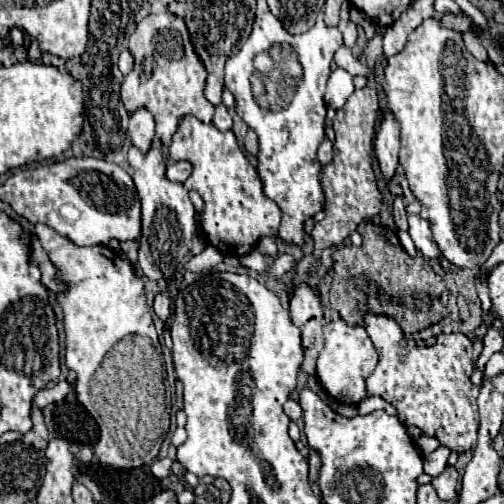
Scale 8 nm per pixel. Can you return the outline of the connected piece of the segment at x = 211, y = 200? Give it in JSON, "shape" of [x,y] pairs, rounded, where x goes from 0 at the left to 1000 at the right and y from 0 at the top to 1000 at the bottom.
{"shape":[[[369,226],[353,242],[353,258],[341,270],[341,286],[337,286],[333,310],[345,321],[373,317],[385,329],[385,341],[365,361],[365,369],[373,377],[389,377],[401,389],[401,397],[405,397],[405,425],[401,425],[405,464],[413,472],[413,480],[421,488],[429,488],[440,504],[452,504],[452,508],[484,508],[484,504],[492,504],[508,488],[508,480],[516,472],[524,472],[524,468],[544,472],[552,464],[552,448],[556,448],[560,421],[556,421],[552,405],[524,385],[520,361],[516,361],[504,329],[496,325],[496,317],[488,313],[488,306],[472,290],[472,278],[468,278],[468,270],[460,262],[437,262],[425,246],[405,246],[389,230]]]}

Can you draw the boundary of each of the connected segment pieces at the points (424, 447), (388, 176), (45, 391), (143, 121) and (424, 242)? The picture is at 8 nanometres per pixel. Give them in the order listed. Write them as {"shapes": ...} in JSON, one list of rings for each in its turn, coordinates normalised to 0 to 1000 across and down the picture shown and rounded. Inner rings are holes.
{"shapes":[[[[833,865],[833,869],[825,873],[825,885],[837,893],[841,905],[849,905],[853,897],[861,897],[861,893],[873,885],[873,877],[869,877],[865,869],[857,869],[857,865]]],[[[778,226],[762,230],[754,258],[746,266],[742,298],[746,298],[746,313],[762,345],[762,357],[774,361],[790,329],[790,242],[782,242]]],[[[119,754],[95,770],[83,770],[71,786],[67,786],[67,806],[75,810],[87,810],[95,802],[107,802],[107,798],[119,798],[131,790],[131,782],[139,778],[139,762],[131,754]]],[[[274,218],[258,230],[258,250],[254,250],[254,266],[262,274],[262,286],[290,306],[302,290],[306,278],[306,234],[294,218]]],[[[829,401],[810,405],[810,409],[806,409],[806,425],[810,425],[810,444],[813,444],[810,464],[817,468],[817,480],[821,480],[825,496],[837,500],[841,512],[869,516],[869,512],[873,512],[873,492],[869,492],[869,484],[857,476],[853,444],[833,429],[833,405],[829,405]]]]}

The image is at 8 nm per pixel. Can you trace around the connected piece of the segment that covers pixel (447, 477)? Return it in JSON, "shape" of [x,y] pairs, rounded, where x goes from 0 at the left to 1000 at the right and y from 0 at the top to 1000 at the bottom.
{"shape":[[[885,925],[877,940],[857,948],[857,964],[861,964],[861,972],[865,972],[873,992],[905,992],[909,988],[909,976],[905,976],[909,937],[905,937],[905,929],[901,925]]]}

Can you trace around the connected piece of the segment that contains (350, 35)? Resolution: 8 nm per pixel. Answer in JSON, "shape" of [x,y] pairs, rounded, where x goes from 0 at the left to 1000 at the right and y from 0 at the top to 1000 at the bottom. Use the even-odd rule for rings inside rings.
{"shape":[[[679,36],[675,48],[671,48],[671,56],[683,67],[683,87],[687,91],[702,91],[706,87],[706,48],[698,48],[694,40]]]}

